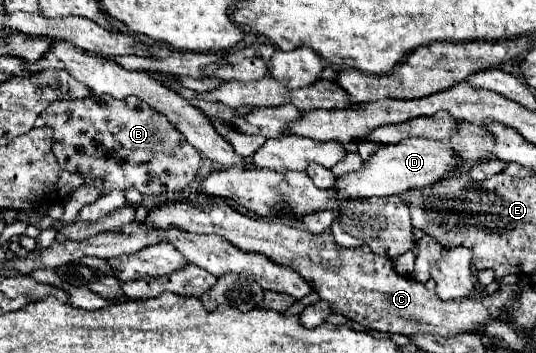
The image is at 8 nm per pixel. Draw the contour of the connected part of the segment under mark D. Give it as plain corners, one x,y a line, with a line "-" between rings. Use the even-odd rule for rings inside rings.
405,139
397,145
383,145
379,147
369,161
363,161
361,169
349,171
337,177
333,191
341,195
341,199
367,199
373,195
389,197
389,195
403,195
411,187
427,187
443,179
447,173
457,173
459,167
455,163
459,155
447,149
443,141
431,139

